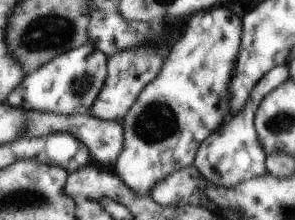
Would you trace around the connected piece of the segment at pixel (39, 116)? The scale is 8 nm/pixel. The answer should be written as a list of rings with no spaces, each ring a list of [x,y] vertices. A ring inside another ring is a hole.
[[[31,111],[28,114],[28,131],[24,138],[43,137],[55,132],[68,133],[79,140],[90,153],[90,162],[102,169],[112,170],[123,151],[123,125],[120,121],[100,120],[87,114],[54,114]]]

